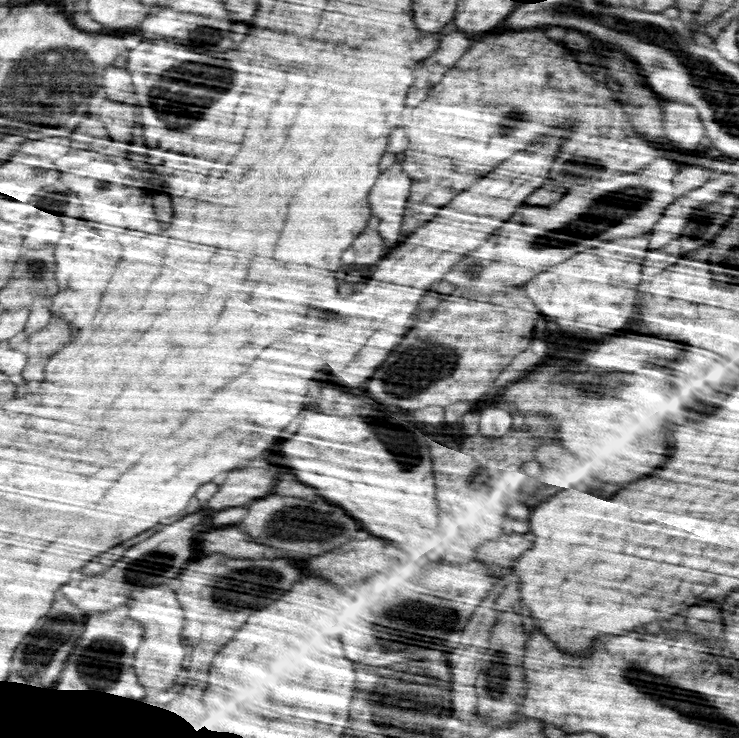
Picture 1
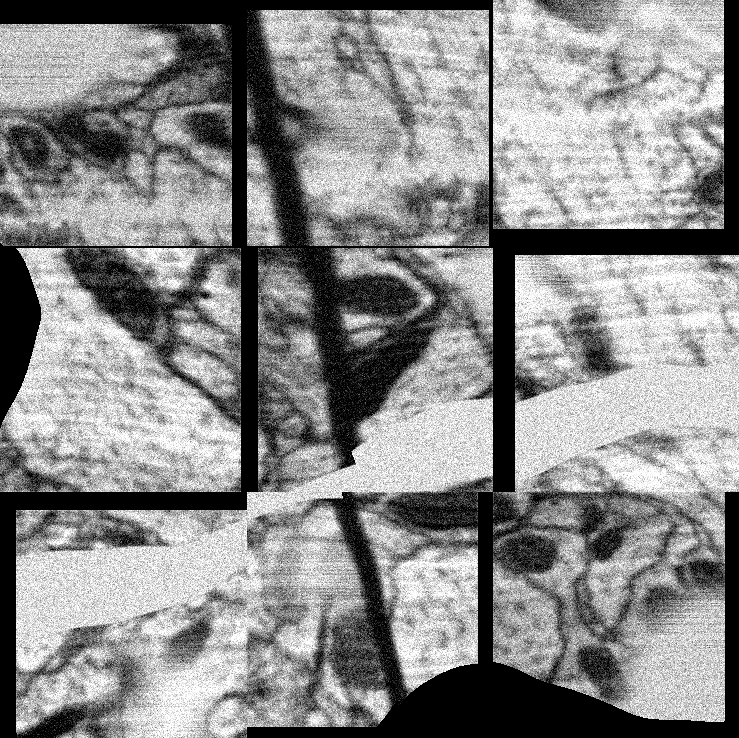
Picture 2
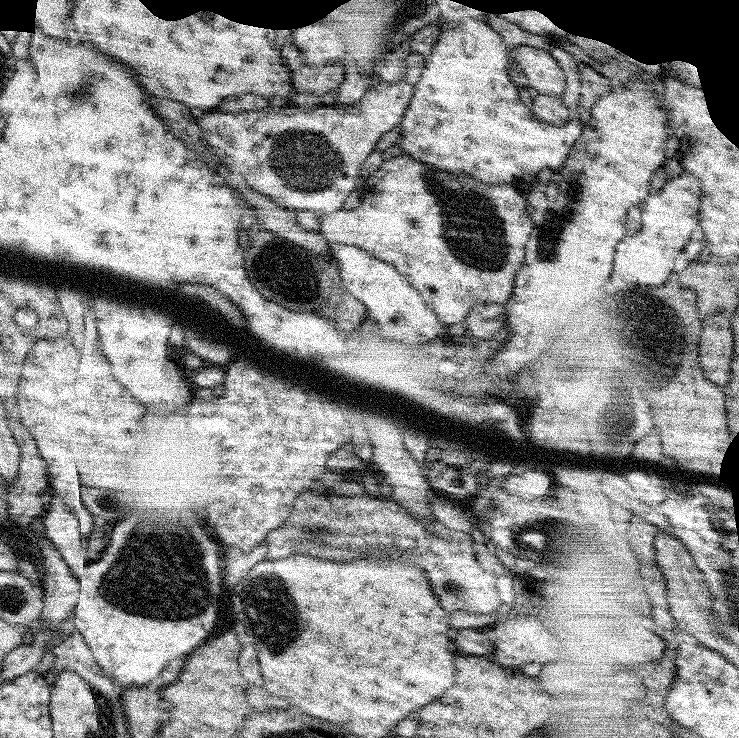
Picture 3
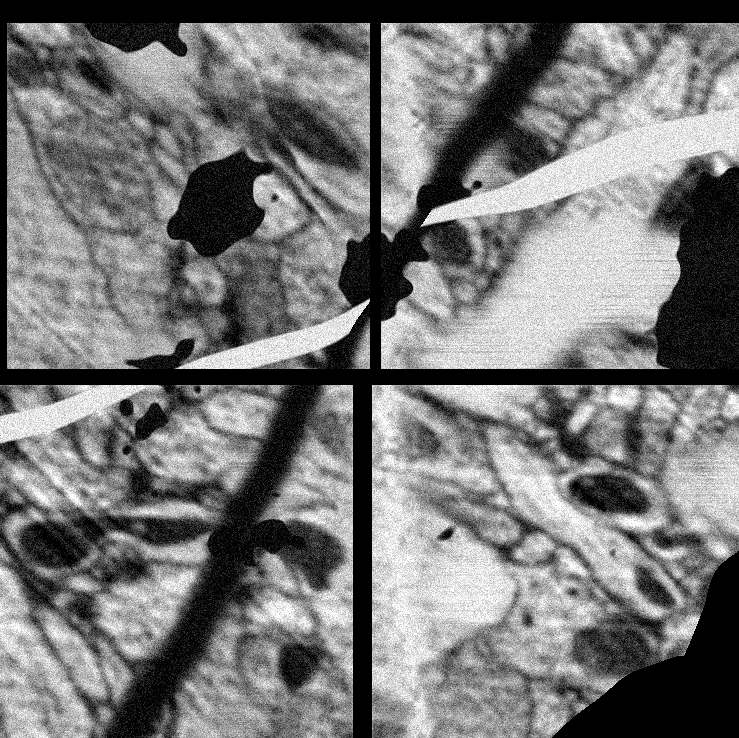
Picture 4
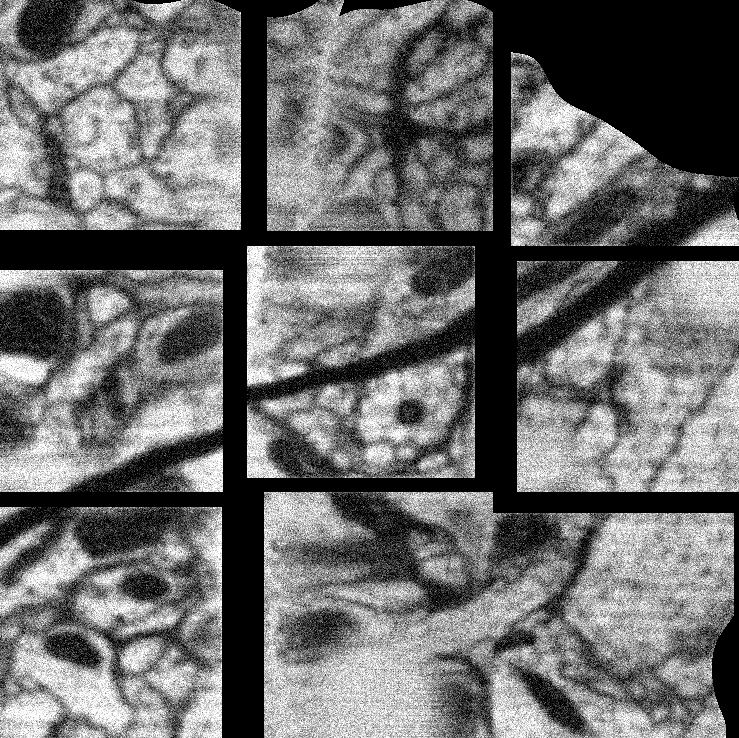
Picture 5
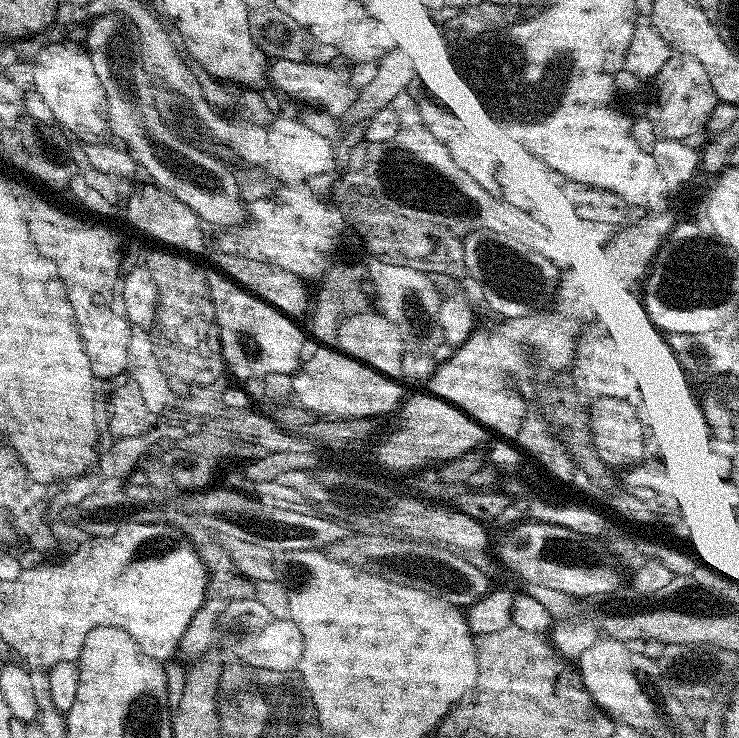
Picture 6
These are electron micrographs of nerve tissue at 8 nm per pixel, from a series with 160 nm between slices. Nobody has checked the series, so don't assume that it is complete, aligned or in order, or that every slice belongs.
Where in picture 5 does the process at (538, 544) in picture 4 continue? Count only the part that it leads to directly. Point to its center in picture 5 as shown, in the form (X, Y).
(174, 672)

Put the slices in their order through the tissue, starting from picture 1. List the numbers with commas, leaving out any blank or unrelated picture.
1, 2, 5, 6, 4, 3

